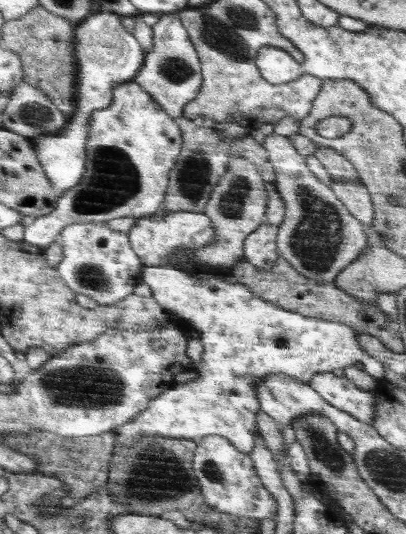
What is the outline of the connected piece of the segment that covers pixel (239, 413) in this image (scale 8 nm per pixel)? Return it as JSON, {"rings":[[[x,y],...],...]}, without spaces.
{"rings":[[[159,266],[144,269],[144,282],[154,291],[154,298],[166,309],[174,311],[185,324],[190,324],[202,334],[204,353],[200,365],[195,369],[200,376],[192,382],[178,384],[172,390],[167,390],[155,399],[149,409],[144,411],[135,421],[117,427],[117,446],[135,447],[145,436],[163,436],[166,438],[192,439],[198,442],[209,435],[220,435],[227,438],[232,444],[246,454],[249,454],[255,445],[255,431],[257,415],[261,409],[260,397],[256,387],[260,381],[268,378],[269,374],[283,374],[290,378],[300,379],[316,389],[329,404],[349,415],[356,416],[361,423],[373,425],[376,417],[376,403],[379,397],[372,392],[363,391],[356,384],[344,376],[335,376],[332,370],[345,366],[357,365],[372,376],[385,374],[385,367],[380,360],[373,359],[364,350],[355,328],[345,323],[333,320],[317,319],[314,316],[304,316],[300,312],[281,307],[269,300],[261,299],[245,284],[231,283],[226,279],[198,278],[187,274],[175,267]]]}

